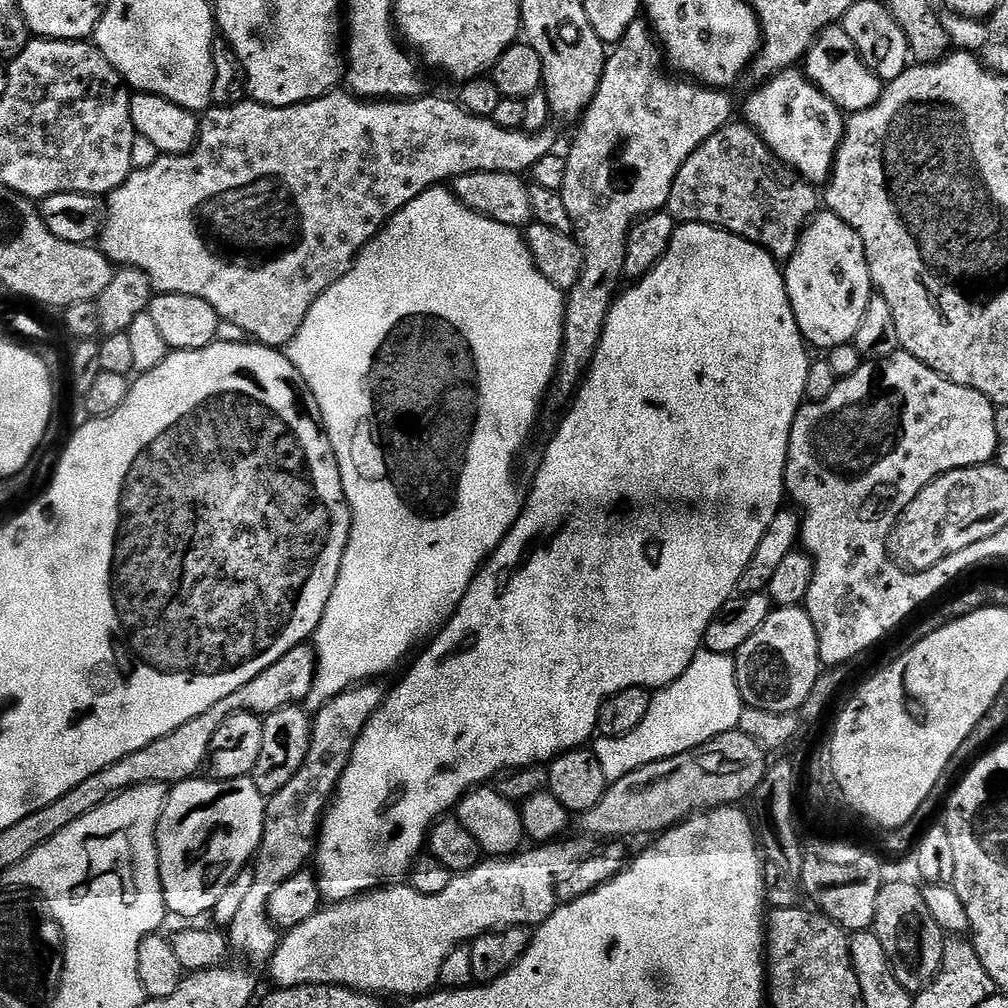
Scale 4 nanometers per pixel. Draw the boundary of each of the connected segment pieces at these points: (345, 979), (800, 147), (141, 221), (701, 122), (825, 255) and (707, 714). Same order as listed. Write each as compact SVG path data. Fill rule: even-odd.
M568 840L563 842L552 842L547 846L532 846L532 849L521 851L511 858L488 858L471 868L468 872L461 872L453 875L450 886L442 890L442 894L418 894L418 890L407 886L381 886L368 892L361 892L358 896L351 896L348 900L329 903L321 907L320 911L315 912L306 922L302 922L296 928L289 928L283 933L276 952L272 955L270 969L272 968L273 985L276 988L297 988L298 986L338 986L339 988L350 988L354 992L371 992L373 996L387 998L387 996L404 996L403 998L419 998L431 993L439 985L439 971L447 956L454 951L457 945L467 944L484 935L486 932L499 932L501 928L519 928L521 926L539 926L543 924L550 914L555 912L558 907L556 899L556 884L564 875L572 869L580 860L589 855L589 841Z
M800 70L779 72L757 88L744 104L743 119L783 164L799 172L809 184L823 185L831 177L836 152L844 141L845 113Z
M333 90L326 93L325 96L320 96L317 100L311 100L305 104L295 104L294 106L286 106L285 108L275 108L274 106L266 106L260 104L257 100L245 98L239 104L231 106L213 106L203 113L200 120L200 138L195 148L191 152L185 152L182 156L166 156L161 154L154 162L154 166L149 168L138 168L128 175L126 182L122 182L122 186L118 186L118 190L109 192L106 197L106 211L102 216L102 227L98 237L98 247L113 265L123 266L125 268L137 268L142 270L152 280L153 289L157 293L162 292L177 292L178 294L190 294L194 298L202 298L202 302L210 302L210 306L214 306L214 310L220 315L221 321L225 325L233 324L240 332L245 332L245 337L251 338L255 343L265 344L268 348L283 349L291 340L298 334L298 330L302 326L302 322L306 318L306 314L310 314L310 306L314 306L314 302L324 291L334 282L341 280L346 273L352 268L352 263L356 261L356 256L371 242L376 236L376 233L392 219L392 215L404 208L410 202L414 202L414 198L418 198L418 194L422 194L426 190L443 185L445 182L451 182L457 176L462 174L470 174L471 172L514 172L517 174L527 173L540 158L550 155L557 147L556 136L552 130L543 132L526 132L523 130L506 130L502 126L498 126L491 118L487 116L472 116L465 108L461 108L455 99L443 100L440 96L431 96L425 94L419 98L411 100L365 100L351 91Z
M647 19L634 21L619 42L611 45L602 70L602 82L598 82L598 90L590 106L578 121L580 129L572 140L572 149L566 152L565 182L559 193L570 214L574 239L584 252L584 267L580 269L580 281L566 296L560 365L556 368L555 380L548 387L547 411L549 408L557 414L563 413L592 366L608 312L621 287L620 280L625 279L628 231L642 217L667 209L670 186L674 186L674 178L678 178L682 162L686 162L686 158L690 158L690 154L694 154L694 150L698 150L710 134L718 134L718 130L733 123L732 100L727 91L707 87L691 78L671 80L664 73L664 68L665 57Z
M831 210L813 216L783 273L798 330L813 349L827 350L855 341L862 314L872 301L874 285L862 238L849 224Z
M701 650L678 679L652 692L650 710L646 710L646 718L638 722L635 730L625 736L597 735L590 750L598 758L598 766L602 766L602 774L611 782L626 778L626 774L642 766L674 758L722 734L737 731L744 712L746 705L738 690L735 659Z

